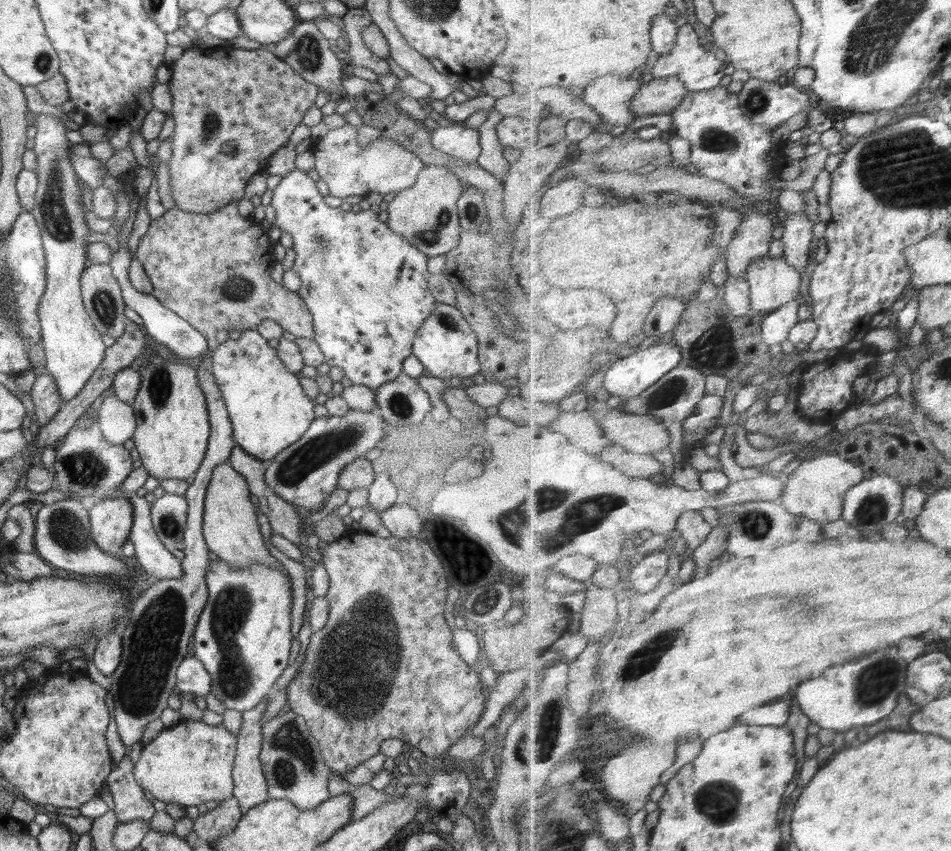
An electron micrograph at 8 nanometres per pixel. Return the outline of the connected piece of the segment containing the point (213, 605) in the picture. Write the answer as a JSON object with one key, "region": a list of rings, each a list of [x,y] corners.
{"region":[[[214,560],[206,572],[208,600],[194,633],[194,657],[203,663],[211,676],[211,693],[226,708],[241,713],[253,709],[275,691],[275,682],[288,666],[292,636],[293,589],[288,575],[268,568],[266,564],[252,564],[250,568],[234,568],[224,560]]]}

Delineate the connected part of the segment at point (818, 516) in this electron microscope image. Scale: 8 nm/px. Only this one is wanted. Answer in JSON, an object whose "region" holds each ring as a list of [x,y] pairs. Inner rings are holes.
{"region":[[[826,447],[821,453],[803,456],[801,465],[786,480],[784,496],[780,500],[786,509],[792,514],[828,523],[843,518],[848,491],[866,480],[866,474],[860,466],[841,458],[835,449]]]}

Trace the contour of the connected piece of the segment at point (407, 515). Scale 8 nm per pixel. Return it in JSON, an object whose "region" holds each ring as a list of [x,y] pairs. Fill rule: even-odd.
{"region":[[[408,504],[390,506],[379,514],[391,536],[401,539],[416,537],[422,530],[422,519]]]}

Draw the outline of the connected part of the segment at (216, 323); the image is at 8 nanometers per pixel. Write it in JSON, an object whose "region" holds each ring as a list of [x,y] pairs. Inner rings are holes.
{"region":[[[230,201],[209,213],[184,212],[174,206],[162,216],[152,219],[145,236],[139,240],[135,258],[142,264],[151,280],[152,296],[166,308],[188,321],[207,340],[209,351],[228,339],[231,330],[254,329],[262,320],[272,319],[283,330],[296,337],[314,339],[312,315],[298,293],[284,289],[270,277],[274,246],[268,235],[268,226],[253,218],[240,215],[239,201]]]}

